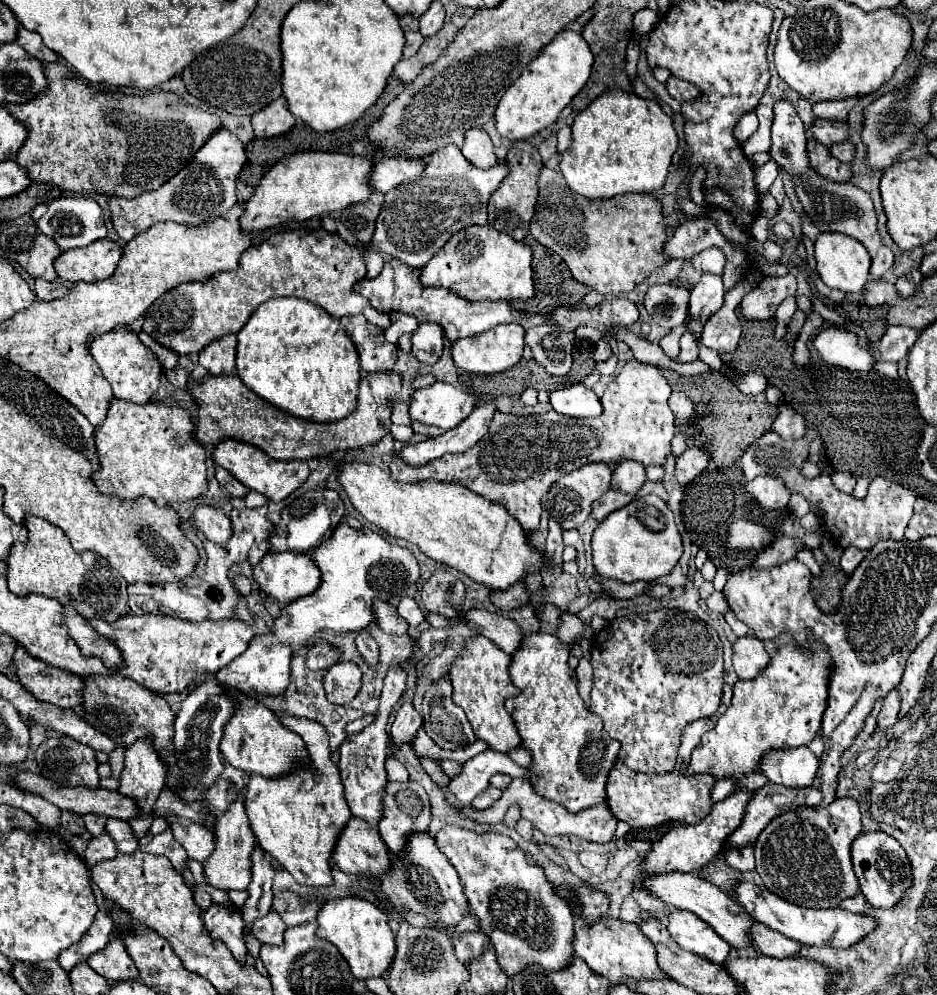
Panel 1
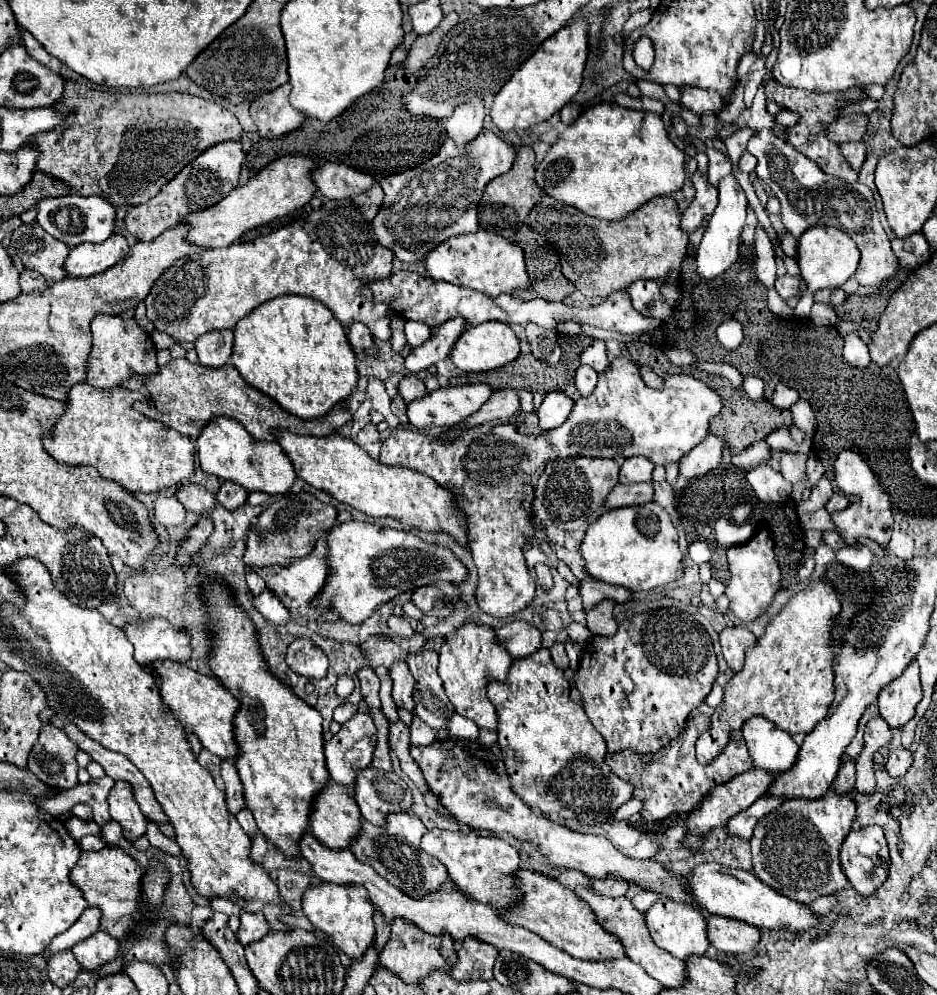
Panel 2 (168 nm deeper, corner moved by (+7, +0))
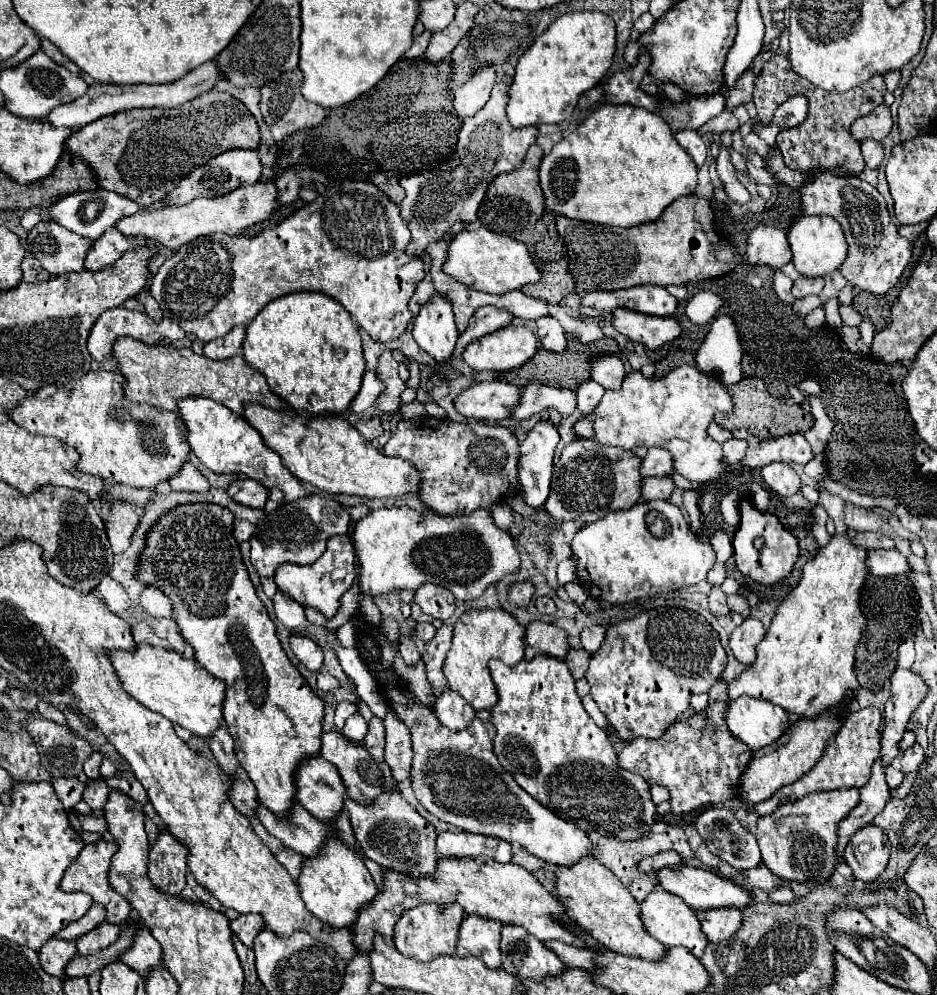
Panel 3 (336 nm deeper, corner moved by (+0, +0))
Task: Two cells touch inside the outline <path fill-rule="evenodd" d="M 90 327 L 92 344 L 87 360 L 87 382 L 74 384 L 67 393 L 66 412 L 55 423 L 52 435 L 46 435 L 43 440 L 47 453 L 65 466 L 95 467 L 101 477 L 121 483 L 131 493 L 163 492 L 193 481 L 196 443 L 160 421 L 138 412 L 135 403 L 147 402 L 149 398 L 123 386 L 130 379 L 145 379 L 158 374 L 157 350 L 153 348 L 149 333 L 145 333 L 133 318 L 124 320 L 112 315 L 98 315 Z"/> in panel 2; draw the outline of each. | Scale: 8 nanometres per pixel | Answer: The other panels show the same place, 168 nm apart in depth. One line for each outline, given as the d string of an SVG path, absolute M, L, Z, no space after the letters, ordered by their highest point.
M98 315L92 320L90 327L92 344L91 353L87 360L87 382L92 385L92 387L104 390L123 387L130 379L138 379L139 377L145 379L158 374L159 365L156 364L157 350L153 348L149 333L145 333L145 331L134 322L133 318L124 320L120 316Z
M88 382L74 384L67 393L66 412L55 423L52 435L46 435L43 440L47 453L65 466L95 467L101 477L121 483L131 493L163 492L171 487L180 488L188 484L195 476L196 443L178 431L164 426L160 421L138 412L135 403L147 402L148 399L141 392L124 386L104 390L92 387Z

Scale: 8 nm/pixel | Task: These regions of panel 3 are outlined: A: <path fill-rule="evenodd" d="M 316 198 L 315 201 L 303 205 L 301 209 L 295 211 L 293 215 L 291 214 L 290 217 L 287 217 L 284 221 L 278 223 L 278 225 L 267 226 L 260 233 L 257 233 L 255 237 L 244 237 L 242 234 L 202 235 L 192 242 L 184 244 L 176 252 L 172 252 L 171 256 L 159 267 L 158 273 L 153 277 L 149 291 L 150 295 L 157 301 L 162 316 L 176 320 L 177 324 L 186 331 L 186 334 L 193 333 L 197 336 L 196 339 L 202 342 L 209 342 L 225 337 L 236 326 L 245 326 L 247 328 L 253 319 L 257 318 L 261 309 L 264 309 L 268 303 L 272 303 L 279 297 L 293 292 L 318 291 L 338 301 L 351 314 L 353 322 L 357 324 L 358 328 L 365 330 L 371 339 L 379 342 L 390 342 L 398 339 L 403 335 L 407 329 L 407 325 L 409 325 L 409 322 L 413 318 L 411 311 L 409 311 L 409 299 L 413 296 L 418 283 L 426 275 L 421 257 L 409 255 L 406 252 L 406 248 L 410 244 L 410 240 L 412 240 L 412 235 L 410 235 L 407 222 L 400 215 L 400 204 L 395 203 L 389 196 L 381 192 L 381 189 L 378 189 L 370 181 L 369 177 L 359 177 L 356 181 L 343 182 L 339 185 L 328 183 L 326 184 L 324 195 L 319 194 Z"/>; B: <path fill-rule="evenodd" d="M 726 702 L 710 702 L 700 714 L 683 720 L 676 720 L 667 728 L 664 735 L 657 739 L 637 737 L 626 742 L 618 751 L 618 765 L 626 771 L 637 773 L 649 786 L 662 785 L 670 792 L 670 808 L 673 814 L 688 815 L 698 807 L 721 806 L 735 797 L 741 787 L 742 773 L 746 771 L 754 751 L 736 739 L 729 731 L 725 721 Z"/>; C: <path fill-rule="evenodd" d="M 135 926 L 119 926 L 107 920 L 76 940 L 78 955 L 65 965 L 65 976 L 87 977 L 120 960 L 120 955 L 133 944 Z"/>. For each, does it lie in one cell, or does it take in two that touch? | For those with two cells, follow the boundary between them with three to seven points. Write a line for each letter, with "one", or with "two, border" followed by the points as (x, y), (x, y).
A: one
B: one
C: two, border (123, 927), (116, 940), (111, 944), (91, 954), (78, 954)

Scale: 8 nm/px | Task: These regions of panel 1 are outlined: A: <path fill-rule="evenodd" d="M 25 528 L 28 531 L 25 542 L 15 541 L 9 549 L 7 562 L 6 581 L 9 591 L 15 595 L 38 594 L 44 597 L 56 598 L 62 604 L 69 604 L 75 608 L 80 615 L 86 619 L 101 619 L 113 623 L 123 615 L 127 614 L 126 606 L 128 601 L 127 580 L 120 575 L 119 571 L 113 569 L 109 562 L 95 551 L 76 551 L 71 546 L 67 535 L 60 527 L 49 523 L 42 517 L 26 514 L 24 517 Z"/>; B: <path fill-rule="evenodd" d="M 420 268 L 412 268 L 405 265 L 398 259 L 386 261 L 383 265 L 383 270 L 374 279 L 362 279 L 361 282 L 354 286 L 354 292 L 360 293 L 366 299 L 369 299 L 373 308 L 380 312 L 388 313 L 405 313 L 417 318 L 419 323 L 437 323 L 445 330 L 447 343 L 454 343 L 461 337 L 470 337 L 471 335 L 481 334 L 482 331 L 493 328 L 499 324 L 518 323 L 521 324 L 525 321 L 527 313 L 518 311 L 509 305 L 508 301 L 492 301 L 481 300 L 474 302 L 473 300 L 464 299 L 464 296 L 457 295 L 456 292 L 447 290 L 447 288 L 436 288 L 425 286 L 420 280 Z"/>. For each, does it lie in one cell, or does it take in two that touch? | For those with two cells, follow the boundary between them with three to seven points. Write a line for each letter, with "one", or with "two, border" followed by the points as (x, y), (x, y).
A: one
B: one

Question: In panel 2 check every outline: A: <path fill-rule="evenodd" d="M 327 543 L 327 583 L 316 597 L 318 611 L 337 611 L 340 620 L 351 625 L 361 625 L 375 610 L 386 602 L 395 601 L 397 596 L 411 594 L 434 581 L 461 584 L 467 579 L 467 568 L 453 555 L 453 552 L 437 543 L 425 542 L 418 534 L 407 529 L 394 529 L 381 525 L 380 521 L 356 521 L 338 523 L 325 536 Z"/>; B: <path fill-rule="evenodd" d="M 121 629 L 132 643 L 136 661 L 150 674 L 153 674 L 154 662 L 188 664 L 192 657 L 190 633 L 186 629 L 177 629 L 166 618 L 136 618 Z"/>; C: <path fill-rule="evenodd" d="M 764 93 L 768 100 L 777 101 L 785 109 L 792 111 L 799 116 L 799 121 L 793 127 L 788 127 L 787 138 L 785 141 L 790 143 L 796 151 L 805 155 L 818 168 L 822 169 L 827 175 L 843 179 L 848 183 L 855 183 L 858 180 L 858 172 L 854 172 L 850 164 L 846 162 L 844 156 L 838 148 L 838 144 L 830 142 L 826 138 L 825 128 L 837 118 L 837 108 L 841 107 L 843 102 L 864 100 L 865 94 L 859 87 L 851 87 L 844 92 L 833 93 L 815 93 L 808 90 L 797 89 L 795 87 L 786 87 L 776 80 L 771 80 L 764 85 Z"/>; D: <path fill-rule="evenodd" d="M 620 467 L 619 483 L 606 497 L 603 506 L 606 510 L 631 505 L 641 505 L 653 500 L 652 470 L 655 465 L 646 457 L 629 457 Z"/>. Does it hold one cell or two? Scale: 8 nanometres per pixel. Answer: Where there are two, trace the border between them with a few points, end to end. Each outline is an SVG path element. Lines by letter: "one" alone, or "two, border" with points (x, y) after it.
A: one
B: one
C: one
D: two, border (650, 482), (634, 482), (619, 483)

